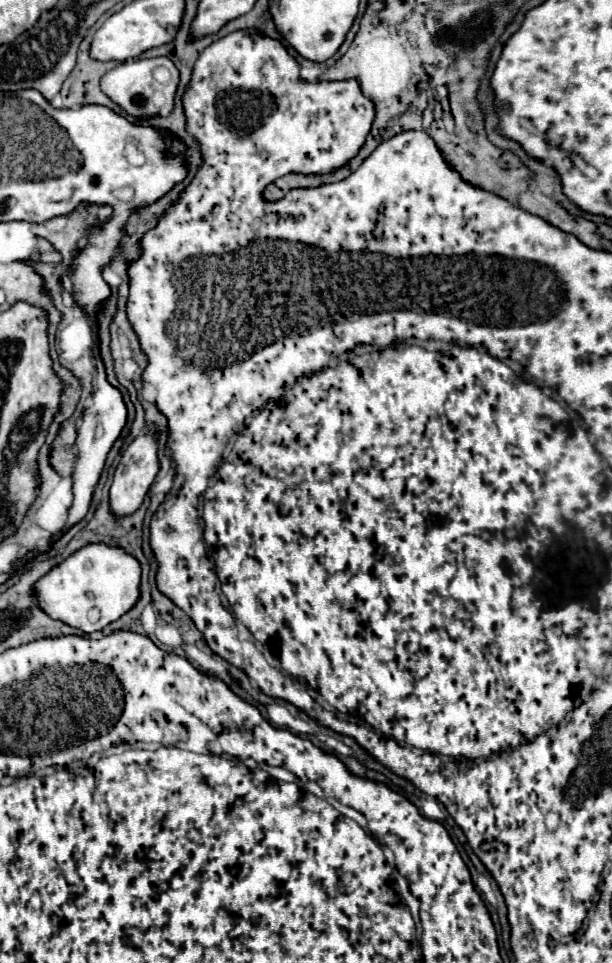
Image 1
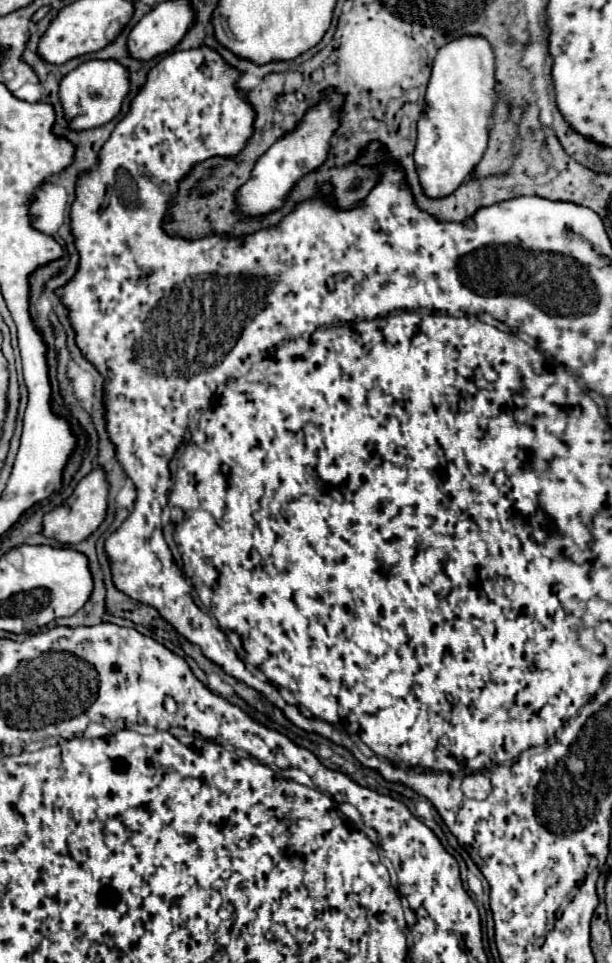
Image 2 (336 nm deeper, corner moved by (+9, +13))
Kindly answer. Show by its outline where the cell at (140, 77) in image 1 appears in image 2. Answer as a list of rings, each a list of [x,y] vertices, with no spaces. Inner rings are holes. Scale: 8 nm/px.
[[[115,59],[85,61],[75,71],[67,73],[61,81],[59,95],[65,109],[65,117],[71,121],[71,127],[77,131],[93,129],[115,119],[129,93],[129,85],[131,81],[127,79],[127,67],[115,63]]]

